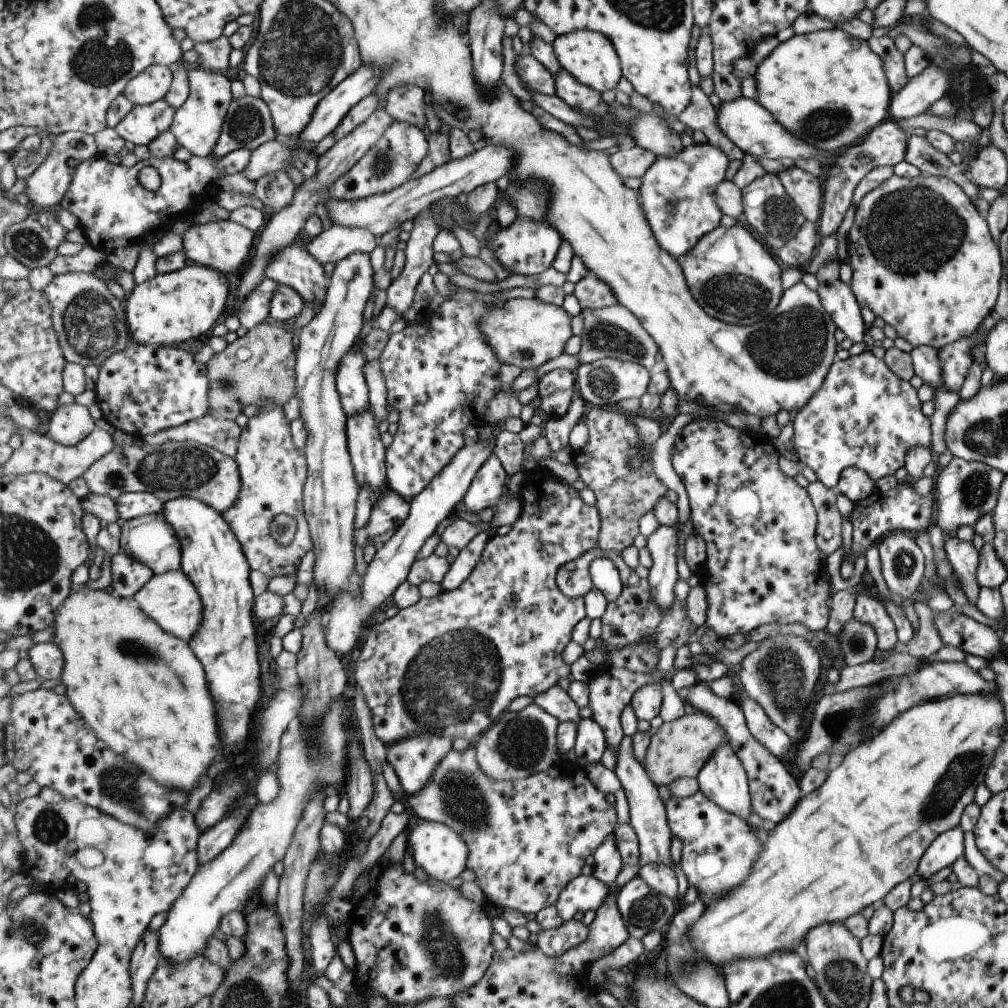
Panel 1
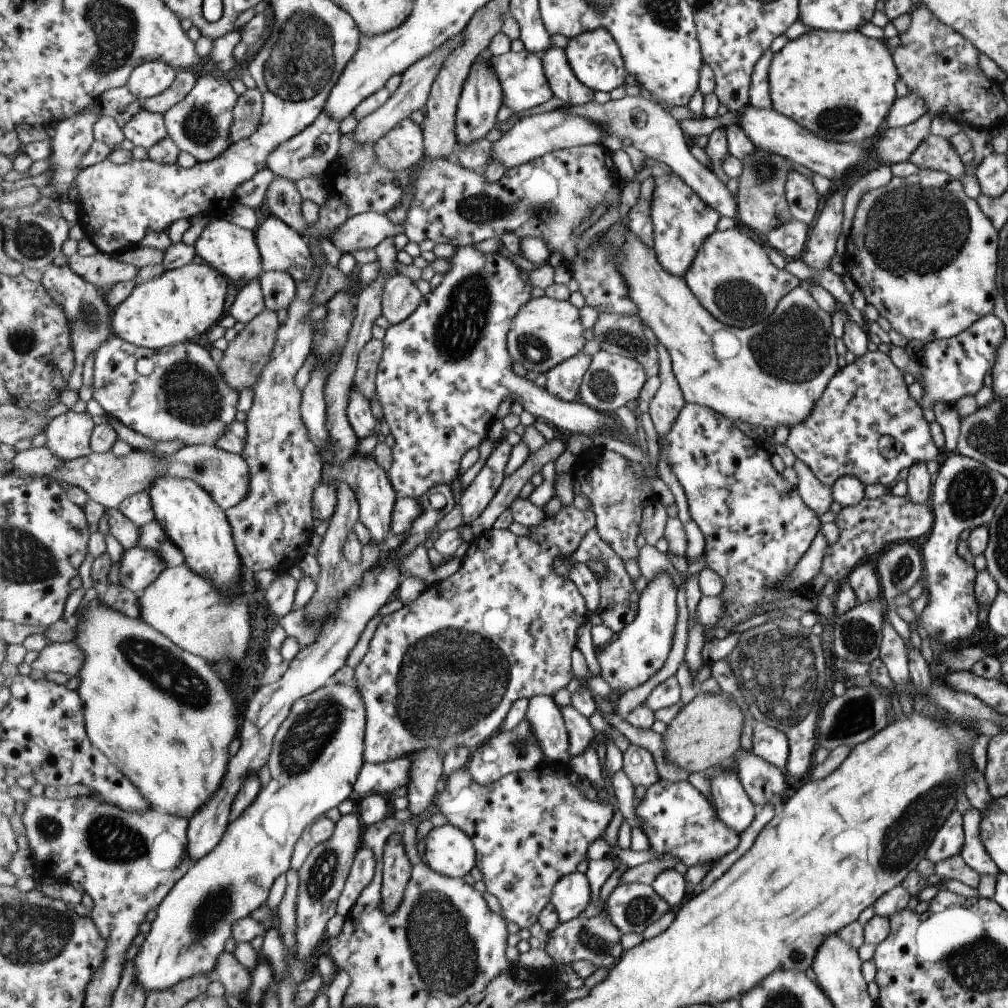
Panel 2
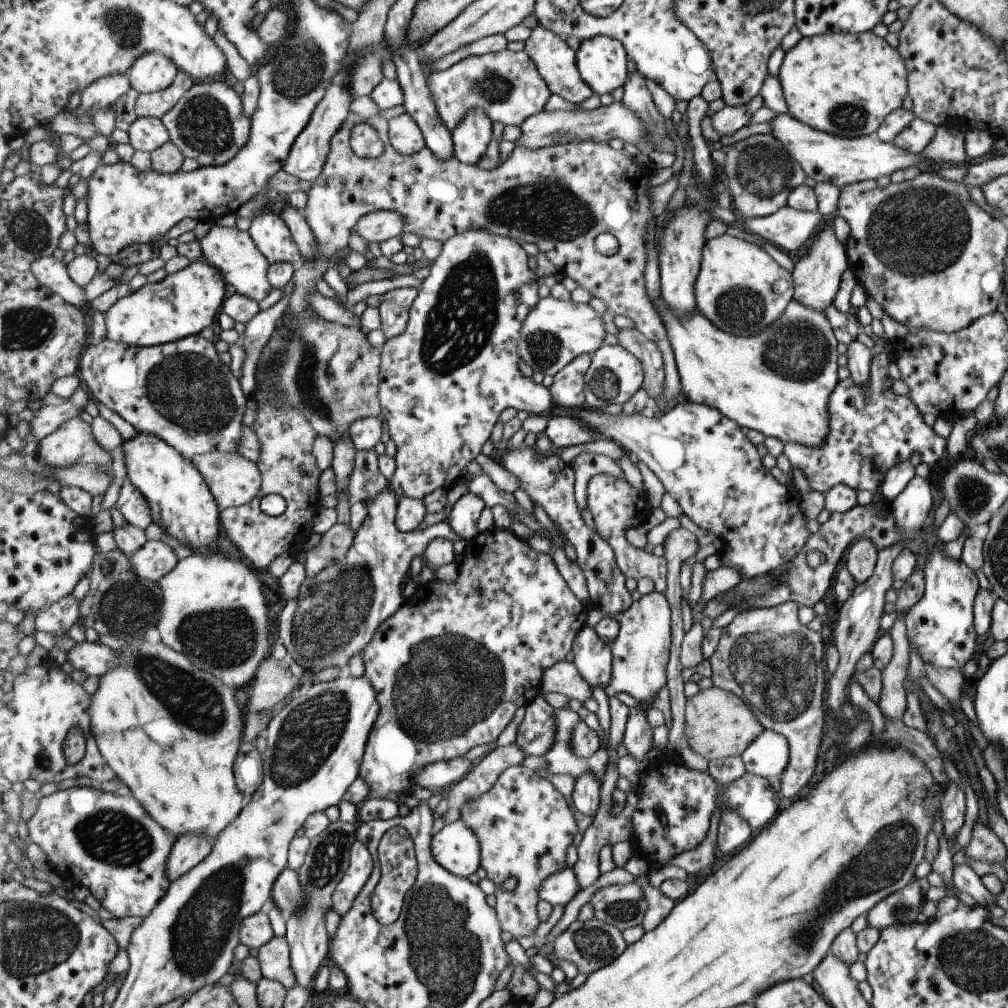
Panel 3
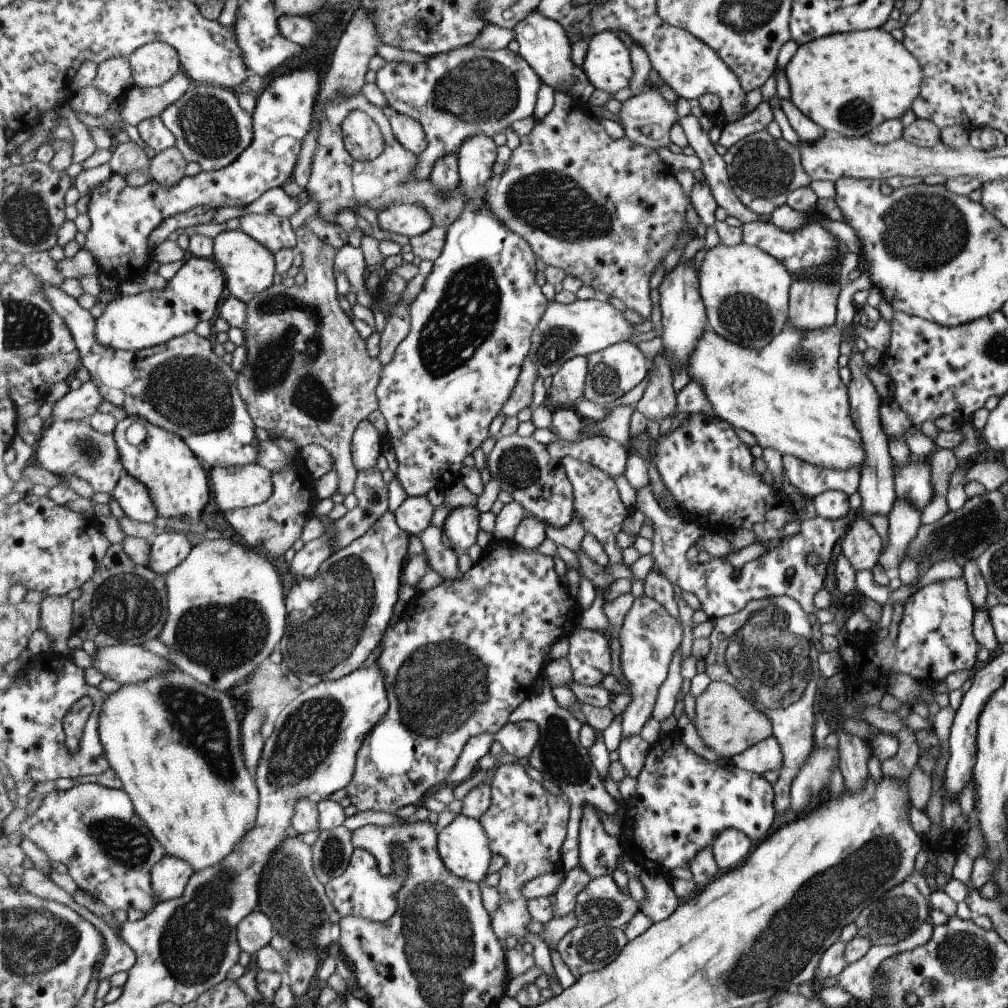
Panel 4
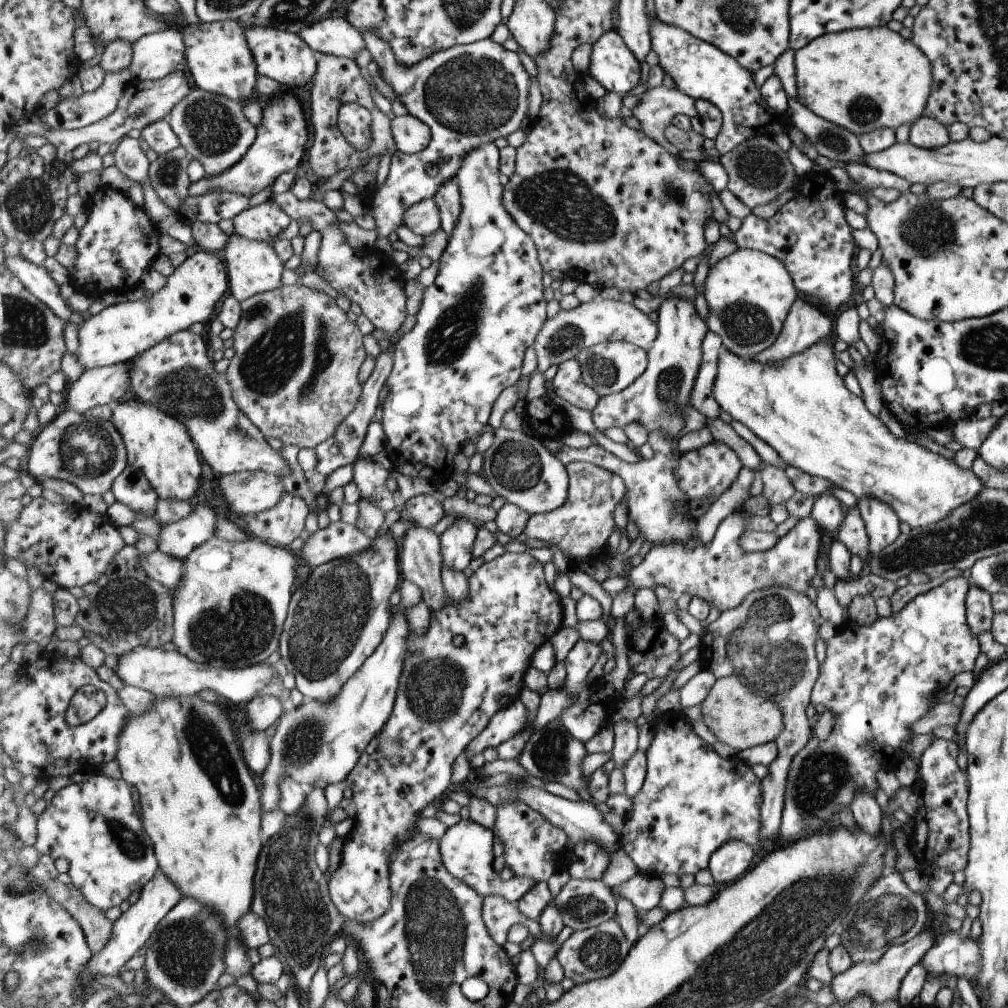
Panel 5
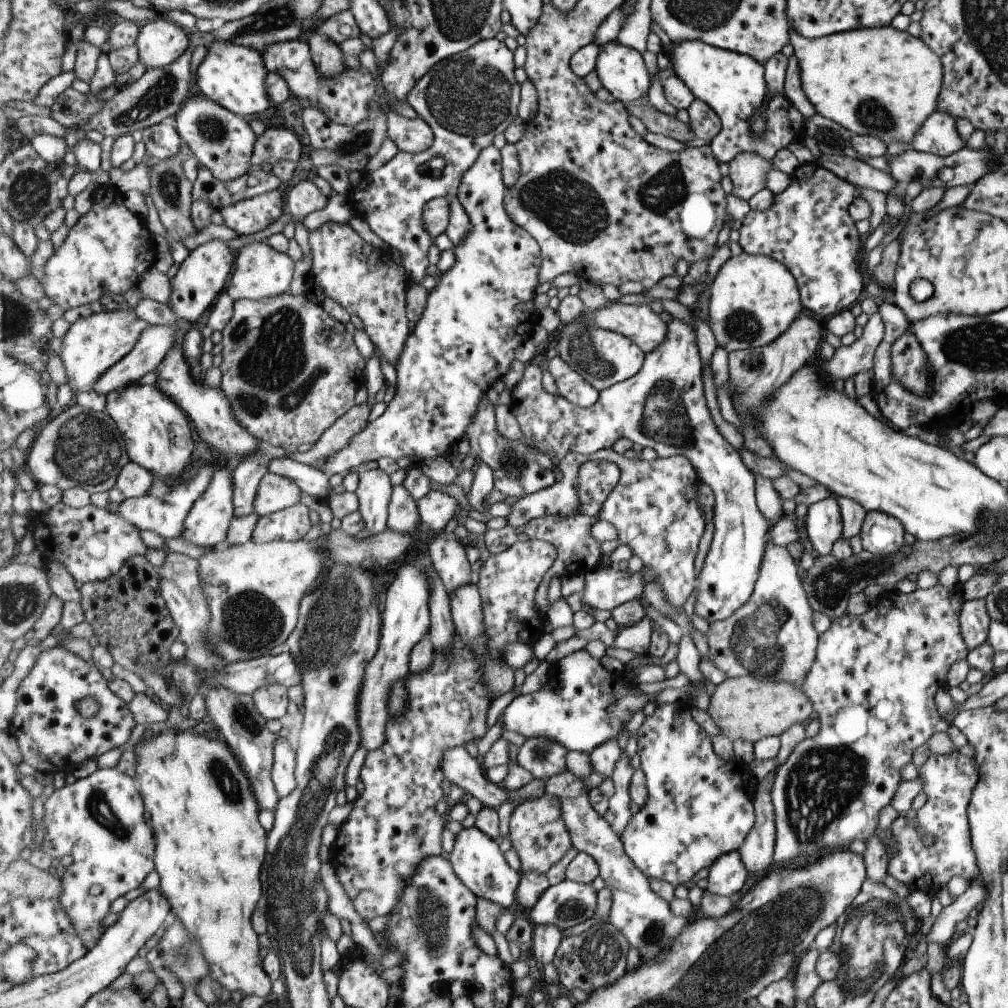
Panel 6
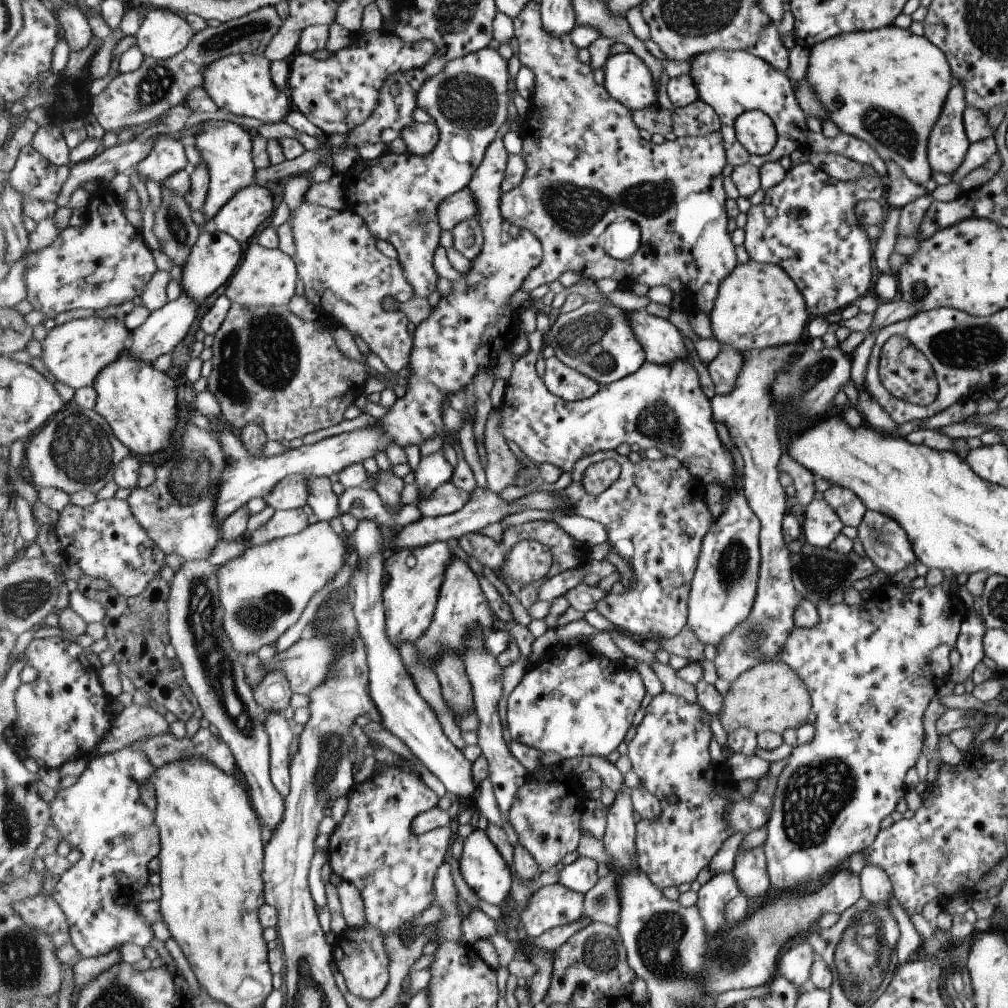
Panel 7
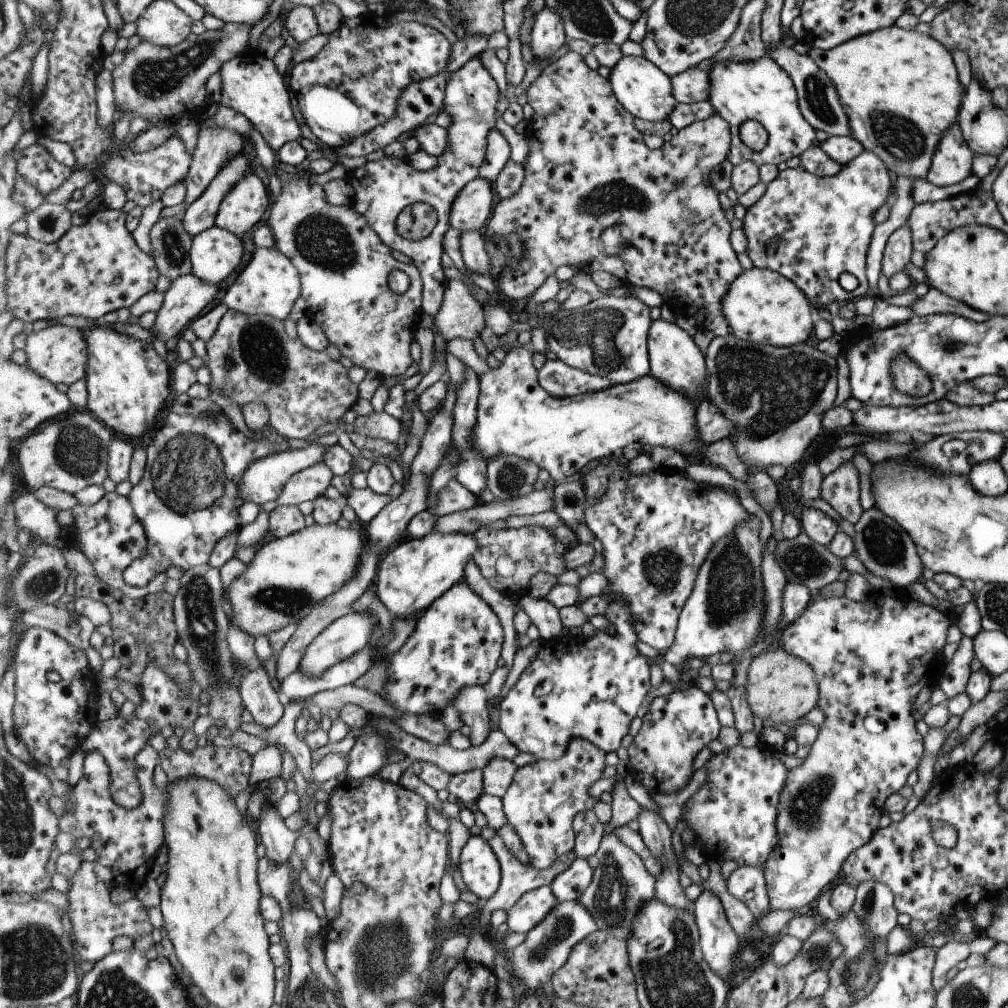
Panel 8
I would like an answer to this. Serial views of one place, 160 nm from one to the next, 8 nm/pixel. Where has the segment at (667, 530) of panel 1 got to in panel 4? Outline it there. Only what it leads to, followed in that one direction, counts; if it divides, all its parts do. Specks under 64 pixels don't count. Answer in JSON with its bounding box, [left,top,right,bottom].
[620,595,683,737]

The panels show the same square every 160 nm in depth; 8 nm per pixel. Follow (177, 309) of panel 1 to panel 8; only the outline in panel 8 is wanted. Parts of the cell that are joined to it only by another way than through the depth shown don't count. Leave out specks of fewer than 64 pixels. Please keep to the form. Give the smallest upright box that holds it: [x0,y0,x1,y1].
[19,229,243,387]

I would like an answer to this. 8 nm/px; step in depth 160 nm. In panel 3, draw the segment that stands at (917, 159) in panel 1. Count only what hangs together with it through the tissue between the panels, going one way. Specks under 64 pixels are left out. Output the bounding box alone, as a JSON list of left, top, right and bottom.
[921,125,967,165]

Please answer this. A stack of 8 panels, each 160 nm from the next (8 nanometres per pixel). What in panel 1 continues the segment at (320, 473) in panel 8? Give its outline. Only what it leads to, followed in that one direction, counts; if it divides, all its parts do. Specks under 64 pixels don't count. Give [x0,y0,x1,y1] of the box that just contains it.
[84,442,243,515]

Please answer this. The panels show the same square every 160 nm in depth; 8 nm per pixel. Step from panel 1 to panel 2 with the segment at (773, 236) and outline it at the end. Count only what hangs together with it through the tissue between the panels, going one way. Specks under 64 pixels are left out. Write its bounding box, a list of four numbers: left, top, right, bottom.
[735,147,793,234]

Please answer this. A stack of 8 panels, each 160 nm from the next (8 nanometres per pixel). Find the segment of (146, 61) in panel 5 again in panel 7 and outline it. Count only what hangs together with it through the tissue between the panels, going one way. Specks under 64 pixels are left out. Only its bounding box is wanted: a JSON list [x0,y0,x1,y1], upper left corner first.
[136,8,196,59]

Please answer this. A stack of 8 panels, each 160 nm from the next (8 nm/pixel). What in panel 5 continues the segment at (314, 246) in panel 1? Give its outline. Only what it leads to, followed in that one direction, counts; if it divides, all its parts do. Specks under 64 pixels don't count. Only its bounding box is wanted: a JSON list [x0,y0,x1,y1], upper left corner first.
[404,199,442,236]

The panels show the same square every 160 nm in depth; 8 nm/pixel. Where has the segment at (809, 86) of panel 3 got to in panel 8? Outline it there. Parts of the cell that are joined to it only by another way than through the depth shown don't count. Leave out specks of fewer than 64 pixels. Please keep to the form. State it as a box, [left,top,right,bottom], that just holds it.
[806,24,965,179]

